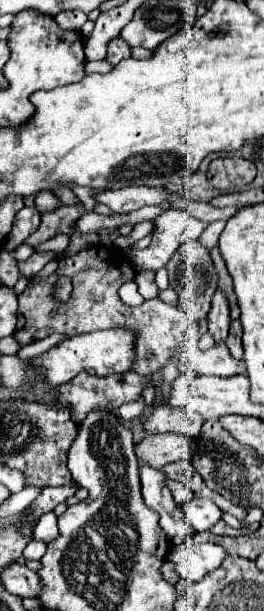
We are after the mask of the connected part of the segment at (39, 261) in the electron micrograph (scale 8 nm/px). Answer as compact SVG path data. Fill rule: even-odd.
M35 251L25 263L19 263L19 269L21 269L21 273L23 273L27 279L31 279L31 277L35 277L53 257L55 257L53 251L47 251L47 253Z

